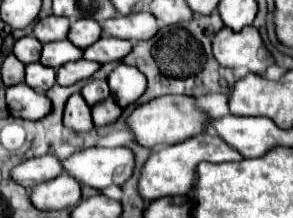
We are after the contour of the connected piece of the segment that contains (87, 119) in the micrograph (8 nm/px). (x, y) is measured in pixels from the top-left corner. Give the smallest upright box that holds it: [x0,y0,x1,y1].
[64,94,94,132]

